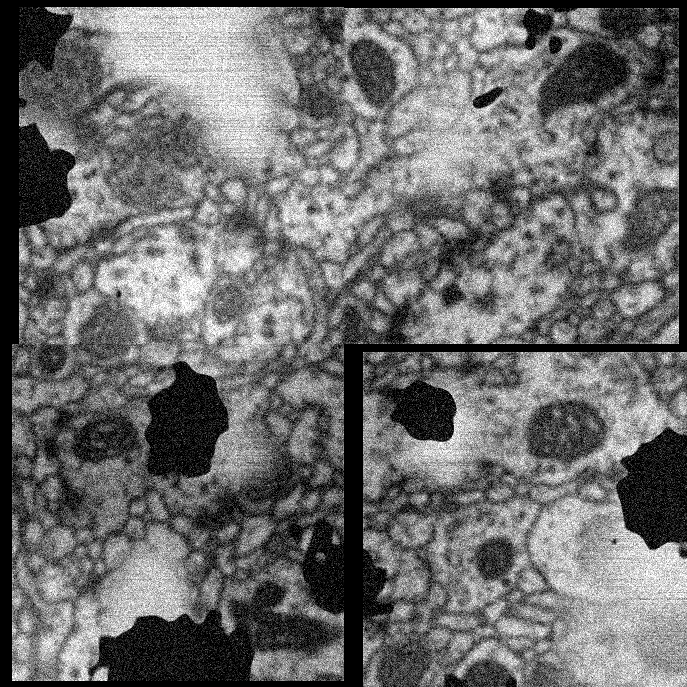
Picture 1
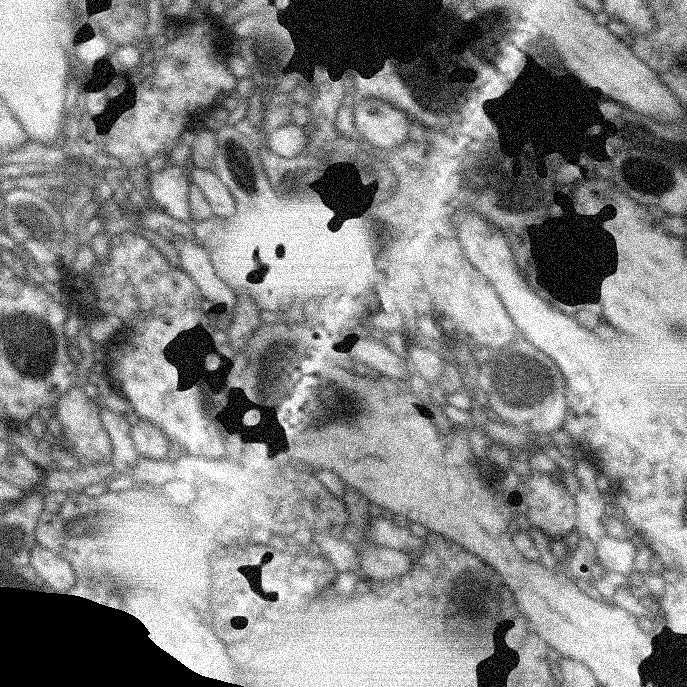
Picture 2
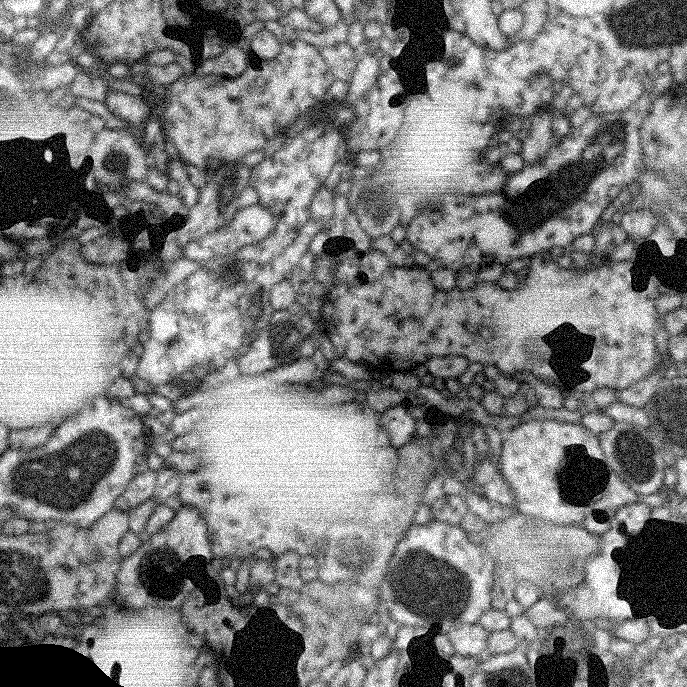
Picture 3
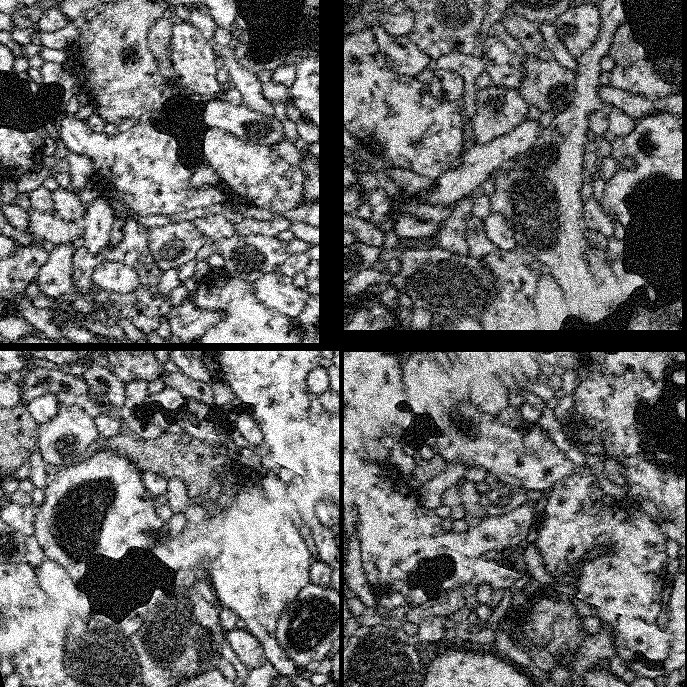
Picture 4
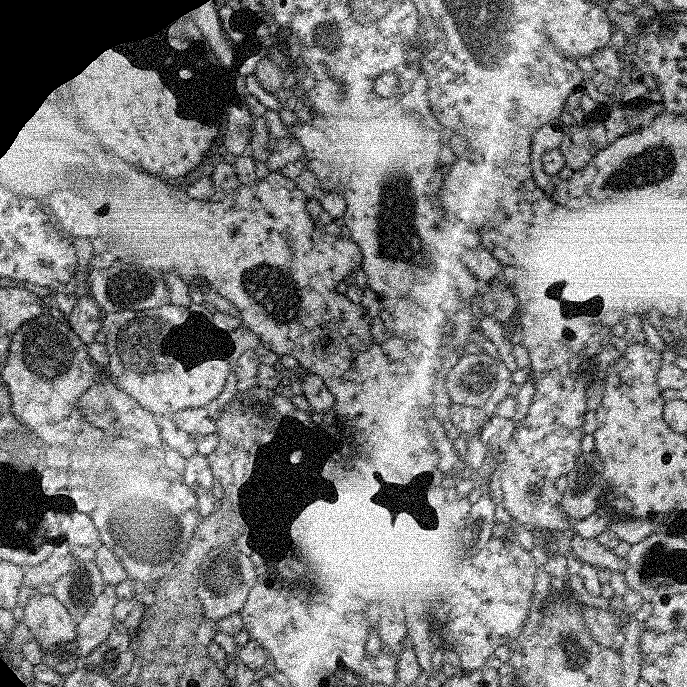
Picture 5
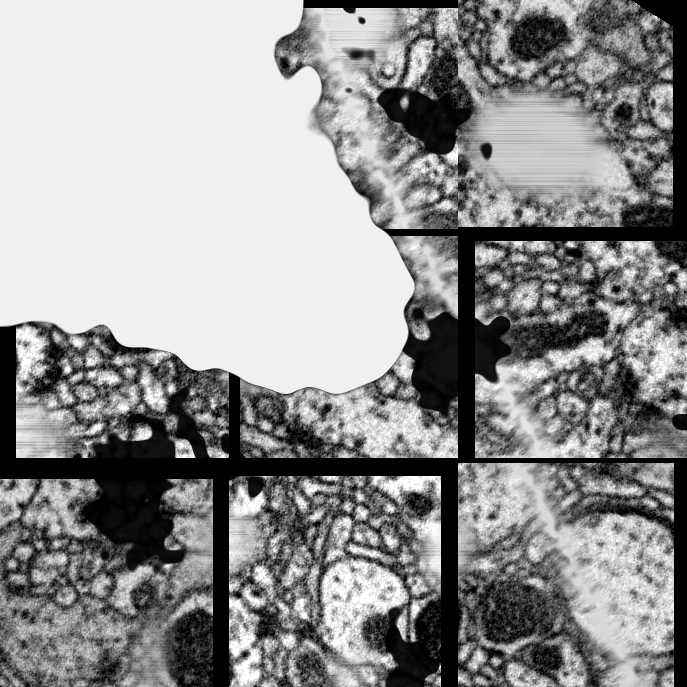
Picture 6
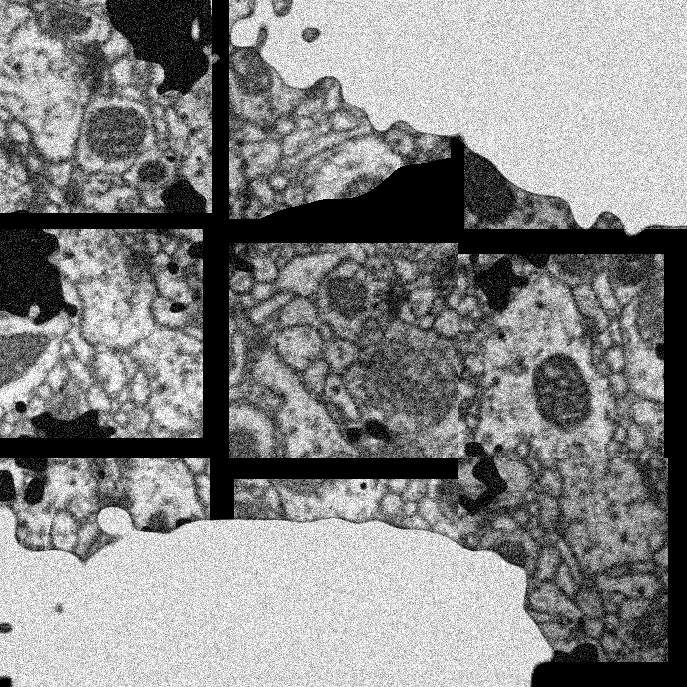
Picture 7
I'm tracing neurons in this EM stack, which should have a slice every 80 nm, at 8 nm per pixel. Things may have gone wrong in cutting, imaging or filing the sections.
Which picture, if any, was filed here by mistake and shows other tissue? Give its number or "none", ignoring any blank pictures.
2

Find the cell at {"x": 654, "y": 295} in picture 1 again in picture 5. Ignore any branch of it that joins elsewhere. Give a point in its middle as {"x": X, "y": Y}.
{"x": 316, "y": 145}

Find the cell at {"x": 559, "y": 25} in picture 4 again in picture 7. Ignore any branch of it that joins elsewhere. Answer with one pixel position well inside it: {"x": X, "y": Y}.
{"x": 300, "y": 345}

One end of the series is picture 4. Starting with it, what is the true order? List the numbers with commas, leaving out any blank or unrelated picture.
4, 6, 3, 5, 7, 1

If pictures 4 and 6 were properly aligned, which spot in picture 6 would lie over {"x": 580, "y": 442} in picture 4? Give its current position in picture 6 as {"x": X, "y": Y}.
{"x": 621, "y": 287}

